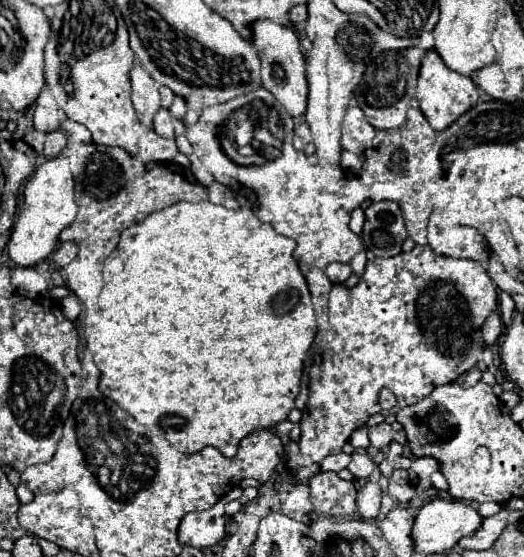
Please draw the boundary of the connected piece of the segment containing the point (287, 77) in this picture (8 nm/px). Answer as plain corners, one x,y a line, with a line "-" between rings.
254,21
250,25
250,45
260,55
260,79
262,87
270,91
290,115
300,115
306,103
306,59
300,49
298,37
286,25
274,21

